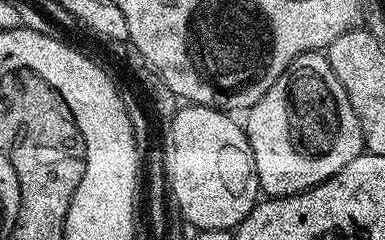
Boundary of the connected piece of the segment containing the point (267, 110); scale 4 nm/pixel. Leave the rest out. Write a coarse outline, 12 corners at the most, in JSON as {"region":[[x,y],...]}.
{"region":[[327,57],[246,112],[261,191],[313,190],[365,153]]}

